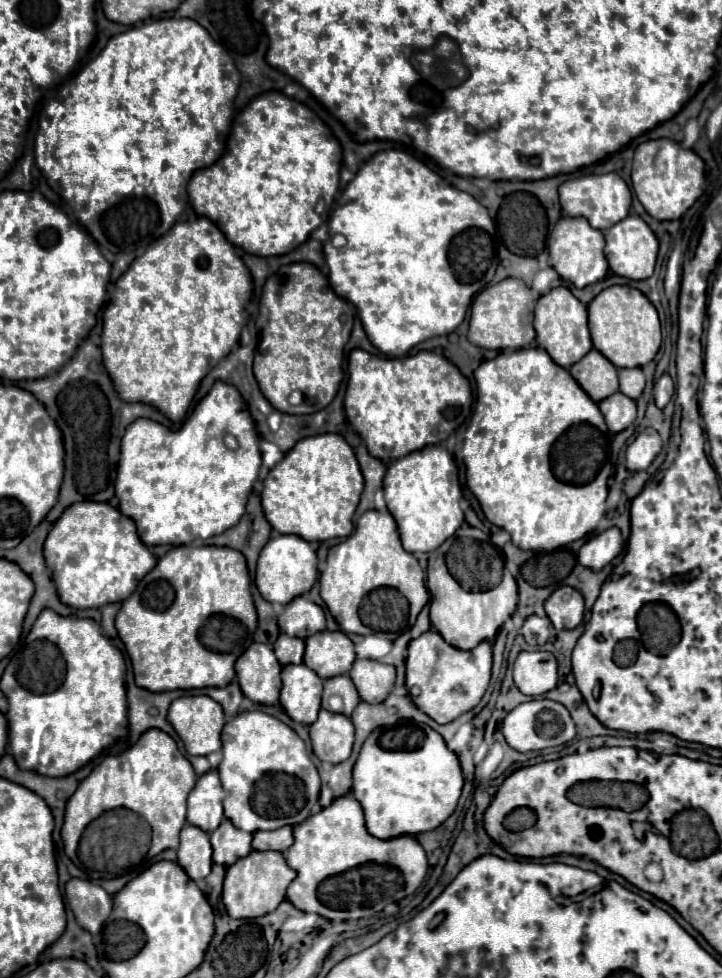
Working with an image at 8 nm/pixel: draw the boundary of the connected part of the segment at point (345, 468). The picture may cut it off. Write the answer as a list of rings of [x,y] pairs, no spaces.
[[[318,434],[300,440],[290,452],[286,452],[284,460],[268,472],[260,496],[266,520],[272,524],[274,530],[278,530],[280,534],[296,534],[308,542],[322,542],[338,536],[346,538],[354,530],[352,516],[356,512],[362,488],[364,478],[354,450],[348,446],[348,442],[340,434]]]

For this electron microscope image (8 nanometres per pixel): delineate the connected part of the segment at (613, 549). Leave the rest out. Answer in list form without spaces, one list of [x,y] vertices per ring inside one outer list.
[[[608,528],[592,538],[588,538],[580,552],[578,562],[592,570],[602,570],[608,562],[612,562],[622,550],[622,534],[618,528]]]

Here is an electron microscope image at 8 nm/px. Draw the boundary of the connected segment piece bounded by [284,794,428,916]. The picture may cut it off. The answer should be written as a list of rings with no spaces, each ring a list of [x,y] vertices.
[[[344,794],[332,800],[328,808],[322,808],[318,814],[310,816],[302,824],[294,826],[294,844],[284,852],[284,858],[292,870],[296,870],[296,880],[288,886],[286,898],[302,912],[314,912],[320,916],[332,916],[332,910],[318,902],[316,888],[318,884],[334,874],[346,872],[356,864],[378,862],[392,864],[404,872],[408,880],[408,888],[418,888],[428,872],[426,852],[422,844],[412,836],[396,836],[390,840],[382,840],[372,836],[364,826],[364,814],[360,802],[352,794]]]

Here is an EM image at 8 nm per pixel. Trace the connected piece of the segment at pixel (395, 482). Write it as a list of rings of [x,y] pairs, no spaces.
[[[426,446],[392,462],[384,476],[384,498],[394,516],[406,552],[432,552],[464,522],[460,482],[454,458],[444,446]]]

